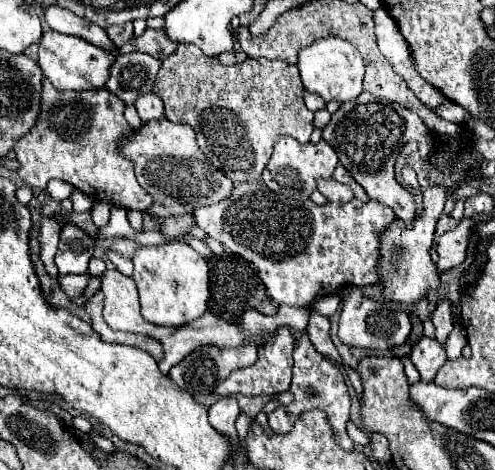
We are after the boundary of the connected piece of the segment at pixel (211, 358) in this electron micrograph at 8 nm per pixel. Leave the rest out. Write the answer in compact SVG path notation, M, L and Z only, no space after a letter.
M201 346L195 352L191 352L185 360L181 360L177 366L173 366L171 370L171 380L183 388L185 392L189 392L195 398L201 396L209 396L213 392L213 388L217 386L217 382L223 382L233 370L249 366L257 360L257 348L253 346L243 346L243 348L235 348L235 350L219 350L215 346Z

